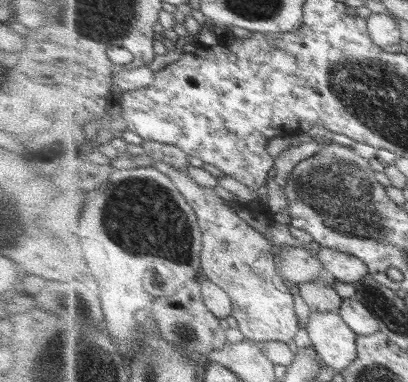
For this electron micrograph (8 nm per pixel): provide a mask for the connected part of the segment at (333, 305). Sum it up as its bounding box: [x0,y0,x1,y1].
[300,278,345,312]

